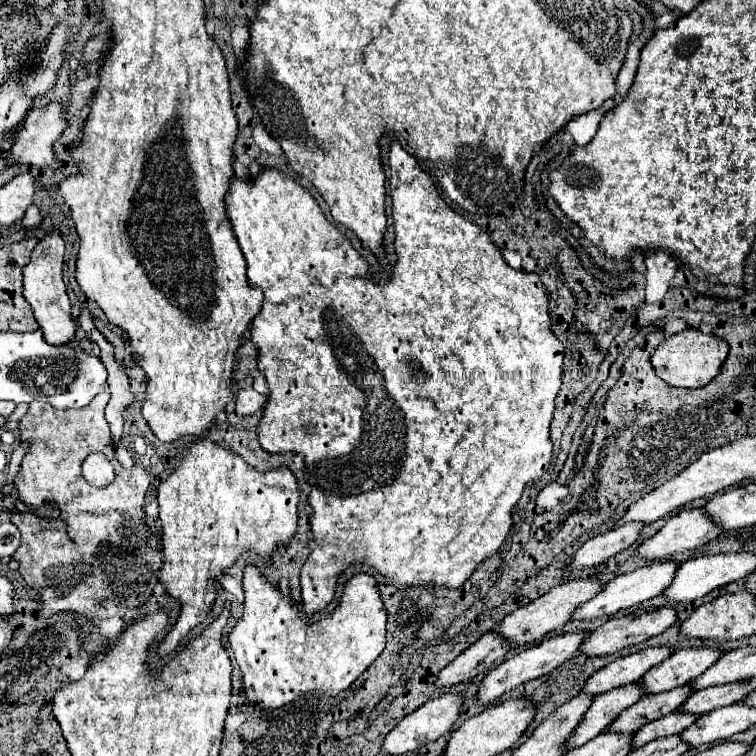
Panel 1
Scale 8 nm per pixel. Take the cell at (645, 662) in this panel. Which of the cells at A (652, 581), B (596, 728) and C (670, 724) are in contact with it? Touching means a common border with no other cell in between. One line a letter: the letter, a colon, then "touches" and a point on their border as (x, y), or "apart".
A: apart
B: touches (617, 687)
C: apart

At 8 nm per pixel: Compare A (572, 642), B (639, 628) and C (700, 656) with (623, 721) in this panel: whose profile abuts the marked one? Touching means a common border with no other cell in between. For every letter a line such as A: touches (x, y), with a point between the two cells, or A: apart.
A: apart
B: apart
C: touches (666, 690)

